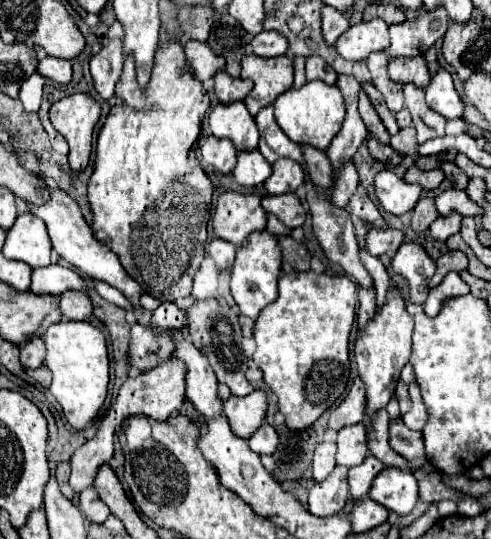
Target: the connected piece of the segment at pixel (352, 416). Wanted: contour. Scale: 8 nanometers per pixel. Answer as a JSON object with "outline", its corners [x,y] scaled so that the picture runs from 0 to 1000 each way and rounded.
{"outline":[[[723,703],[703,744],[674,766],[670,796],[690,800],[703,788],[735,785],[739,781],[739,759],[743,759],[743,722],[739,722],[735,703]]]}

